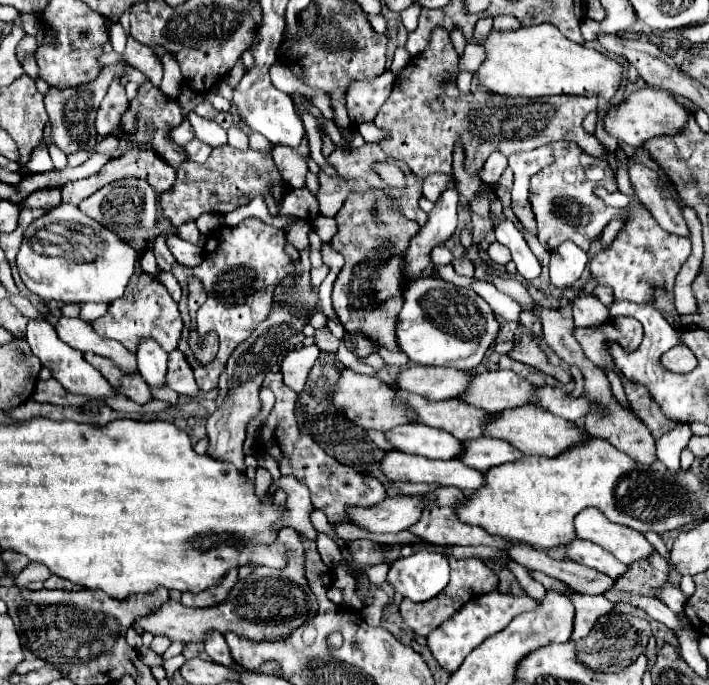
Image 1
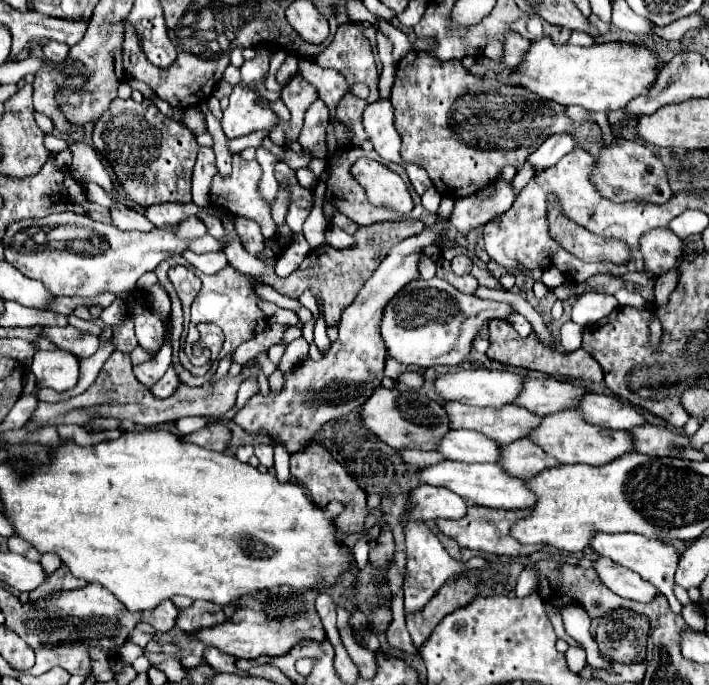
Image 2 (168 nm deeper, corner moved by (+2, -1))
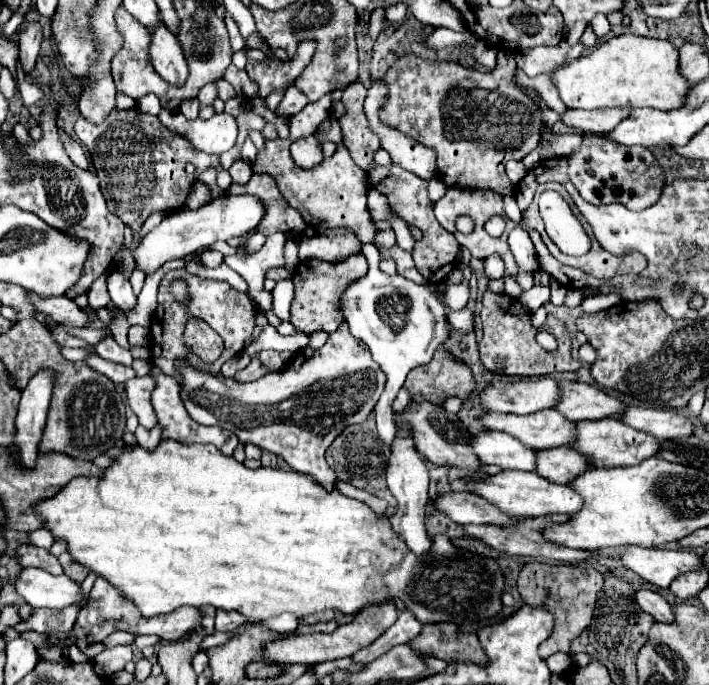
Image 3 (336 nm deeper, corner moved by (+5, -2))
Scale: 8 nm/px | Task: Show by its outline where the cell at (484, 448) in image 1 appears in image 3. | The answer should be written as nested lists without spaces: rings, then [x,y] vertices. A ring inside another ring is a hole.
[[[558,447],[550,451],[538,451],[538,475],[568,485],[586,469],[590,469],[590,461],[580,451],[572,451],[570,447]]]

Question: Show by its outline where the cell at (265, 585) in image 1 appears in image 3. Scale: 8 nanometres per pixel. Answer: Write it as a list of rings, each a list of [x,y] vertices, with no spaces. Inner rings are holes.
[[[386,603],[382,607],[370,605],[366,607],[366,611],[360,611],[352,623],[338,627],[332,635],[322,635],[322,633],[290,635],[288,639],[270,643],[270,647],[266,647],[266,657],[274,659],[276,663],[304,663],[304,665],[316,665],[322,661],[352,657],[356,651],[372,645],[396,621],[396,617],[398,617],[398,609],[394,607],[394,603]]]

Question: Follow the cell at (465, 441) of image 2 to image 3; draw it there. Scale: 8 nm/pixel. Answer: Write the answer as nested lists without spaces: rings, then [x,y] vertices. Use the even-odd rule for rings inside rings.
[[[484,431],[474,437],[474,451],[488,465],[500,465],[502,469],[518,469],[518,471],[536,471],[536,449],[520,443],[516,437],[504,431]]]

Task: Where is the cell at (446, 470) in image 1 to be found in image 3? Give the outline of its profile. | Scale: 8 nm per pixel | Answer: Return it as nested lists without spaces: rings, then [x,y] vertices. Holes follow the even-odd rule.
[[[508,469],[484,481],[476,481],[472,483],[472,487],[474,487],[474,493],[482,495],[484,499],[490,499],[490,503],[494,503],[496,507],[502,507],[502,511],[510,511],[510,515],[522,515],[526,519],[540,517],[540,515],[554,515],[554,513],[574,515],[584,505],[584,499],[574,489],[542,479],[538,473],[526,473],[526,471]]]

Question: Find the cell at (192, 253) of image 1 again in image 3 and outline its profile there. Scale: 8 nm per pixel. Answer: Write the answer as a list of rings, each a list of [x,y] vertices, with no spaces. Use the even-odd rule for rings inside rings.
[[[113,261],[108,269],[100,275],[100,279],[98,281],[94,281],[94,285],[90,287],[90,291],[86,293],[88,295],[88,307],[94,311],[94,309],[102,309],[102,307],[108,307],[110,305],[110,297],[108,297],[108,291],[106,291],[106,277],[110,271],[114,270],[116,266],[116,262]]]

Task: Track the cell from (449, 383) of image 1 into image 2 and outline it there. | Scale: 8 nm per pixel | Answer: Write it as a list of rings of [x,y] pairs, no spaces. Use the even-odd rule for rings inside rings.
[[[459,370],[453,374],[441,374],[435,382],[433,388],[443,400],[457,400],[461,404],[471,404],[471,406],[505,406],[513,404],[517,394],[521,392],[521,382],[523,378],[505,370]]]

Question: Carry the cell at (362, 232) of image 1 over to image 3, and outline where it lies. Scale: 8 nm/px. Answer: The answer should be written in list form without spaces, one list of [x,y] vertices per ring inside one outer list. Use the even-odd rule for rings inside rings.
[[[352,255],[342,263],[322,263],[316,259],[304,261],[296,267],[294,273],[294,299],[290,307],[290,323],[296,327],[298,333],[312,335],[316,331],[334,333],[342,323],[342,315],[338,315],[338,295],[350,285],[354,279],[364,277],[368,271],[368,263],[364,255]]]

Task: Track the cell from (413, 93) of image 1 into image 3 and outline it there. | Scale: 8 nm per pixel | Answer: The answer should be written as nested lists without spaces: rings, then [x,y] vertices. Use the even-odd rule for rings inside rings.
[[[498,51],[498,67],[494,71],[476,71],[460,65],[458,61],[420,59],[416,55],[402,55],[386,73],[388,99],[380,111],[380,121],[388,127],[418,139],[418,143],[438,153],[438,171],[442,181],[450,187],[490,189],[500,195],[512,195],[514,185],[508,179],[504,165],[510,159],[524,159],[540,143],[542,119],[534,101],[512,85],[516,69],[514,53]]]

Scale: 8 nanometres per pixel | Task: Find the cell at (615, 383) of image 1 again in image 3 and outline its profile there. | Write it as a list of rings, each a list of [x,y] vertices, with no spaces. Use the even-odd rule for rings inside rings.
[[[486,291],[482,297],[482,311],[480,311],[484,337],[478,343],[480,359],[484,367],[498,375],[518,375],[518,377],[536,377],[536,375],[548,375],[556,371],[578,371],[580,361],[572,357],[572,339],[566,329],[566,323],[556,319],[554,315],[548,315],[544,329],[552,331],[552,335],[558,341],[556,351],[546,351],[536,343],[536,329],[530,321],[530,311],[524,305],[518,305],[518,299],[508,297],[506,293],[494,293]],[[500,299],[500,303],[498,303]]]

